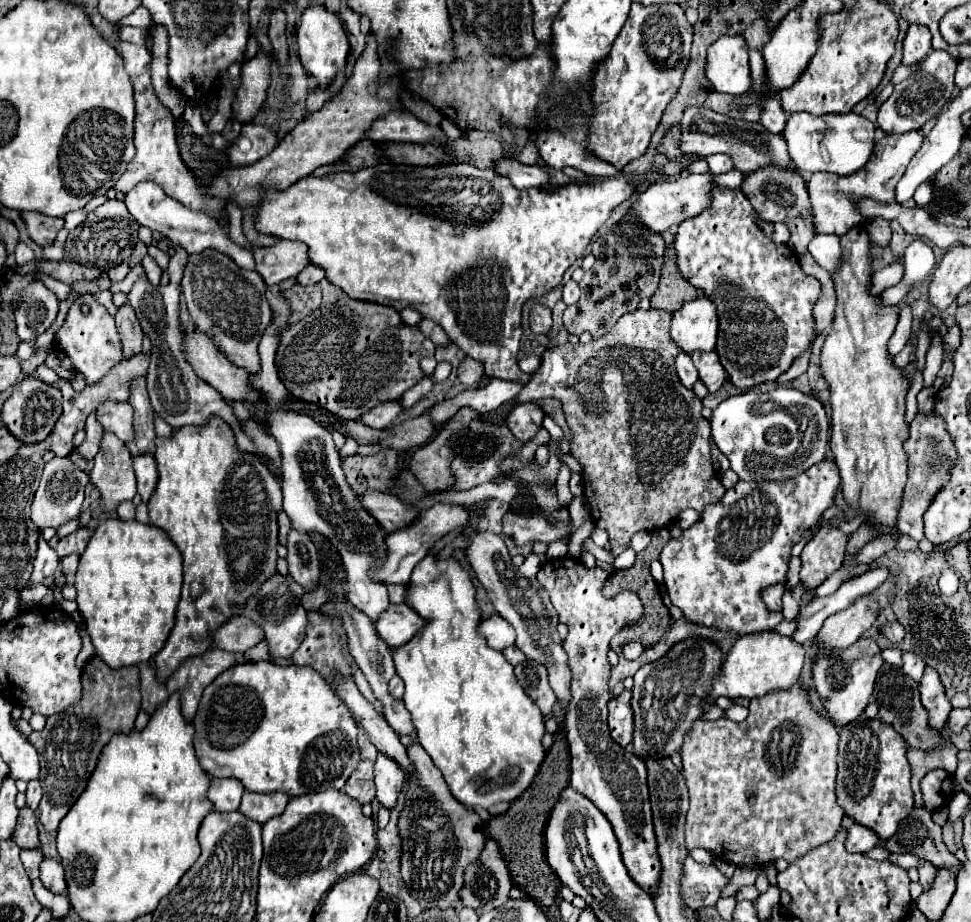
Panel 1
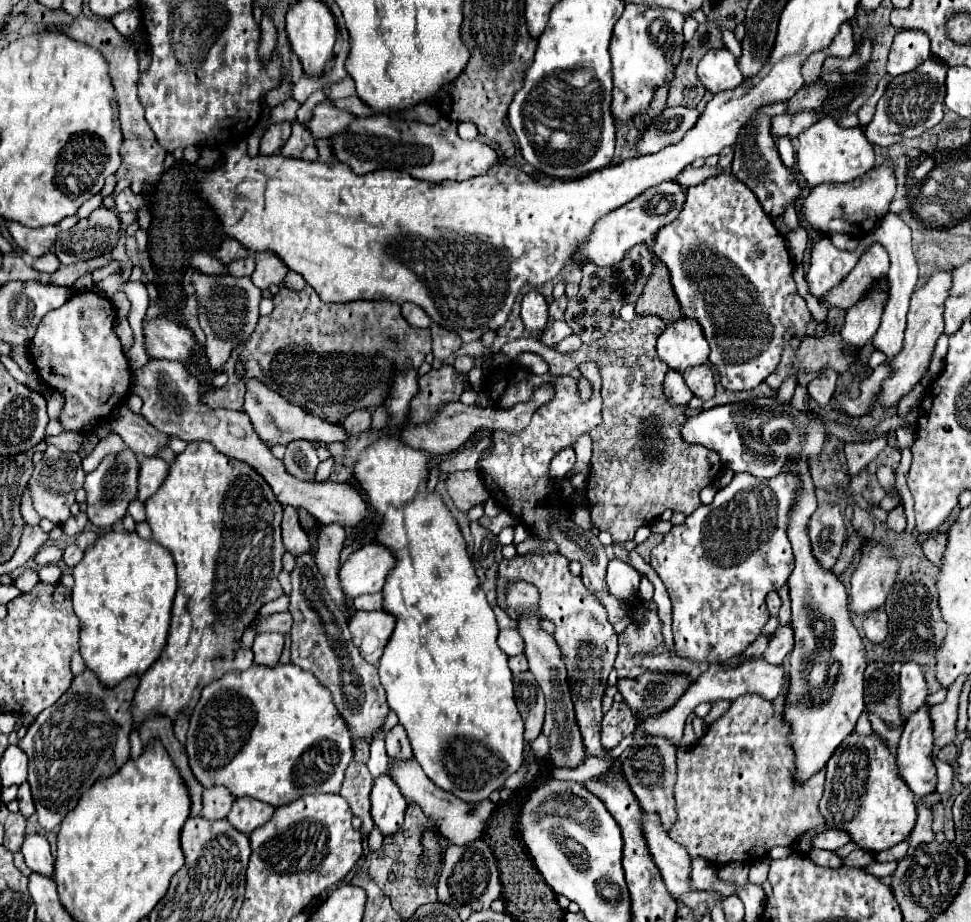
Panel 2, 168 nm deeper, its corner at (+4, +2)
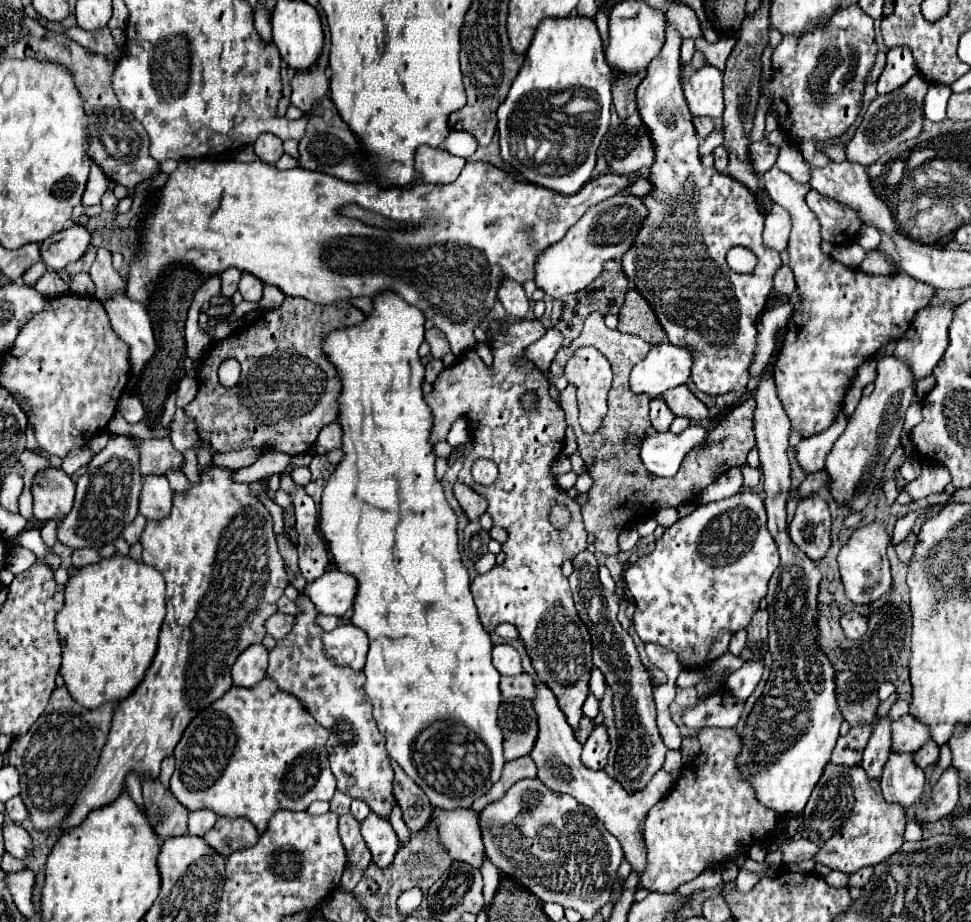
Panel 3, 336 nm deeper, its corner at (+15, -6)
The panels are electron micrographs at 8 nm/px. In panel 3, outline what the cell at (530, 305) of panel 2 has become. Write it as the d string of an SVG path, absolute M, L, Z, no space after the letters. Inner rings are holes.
M505 278L497 290L497 300L503 304L511 318L525 318L529 310L529 298L523 292L523 286L515 280Z

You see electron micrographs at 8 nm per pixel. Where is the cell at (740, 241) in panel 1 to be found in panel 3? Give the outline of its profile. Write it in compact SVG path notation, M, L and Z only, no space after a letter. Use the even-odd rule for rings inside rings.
M667 22L667 28L665 28L665 42L663 42L663 48L659 52L657 58L651 60L651 64L647 66L647 72L645 72L645 78L641 80L639 88L637 88L637 108L639 108L639 116L641 116L641 122L647 126L647 132L651 136L651 142L653 142L653 150L655 150L655 160L649 168L649 182L653 186L653 192L647 194L643 200L643 204L647 206L647 218L643 220L641 228L639 228L639 234L637 238L633 240L633 246L625 252L623 256L623 272L625 276L629 278L629 286L631 288L637 288L641 292L641 296L649 302L649 306L653 308L659 324L663 326L663 330L667 332L669 336L669 342L675 344L675 346L683 346L691 352L693 356L693 368L691 368L691 380L693 384L705 392L705 394L711 394L711 396L717 396L717 394L727 394L727 392L745 392L745 386L749 382L749 364L751 364L751 358L753 358L753 350L755 350L755 336L757 336L757 318L759 314L763 312L765 304L767 304L767 298L769 298L769 292L773 290L773 274L777 272L777 268L781 266L781 258L779 258L779 252L775 250L769 250L765 248L763 244L763 222L765 222L765 214L759 210L759 204L755 200L755 194L745 186L741 184L739 180L727 176L727 174L721 174L717 172L715 168L705 168L703 162L701 162L701 156L699 156L699 138L695 136L695 128L693 128L693 122L691 122L691 116L689 116L689 110L685 108L685 98L683 98L683 88L681 88L681 62L679 62L679 48L681 48L681 34L677 32L677 28L673 24ZM735 246L745 246L749 248L755 256L757 256L757 266L753 272L749 274L737 274L733 272L729 266L727 266L727 252Z

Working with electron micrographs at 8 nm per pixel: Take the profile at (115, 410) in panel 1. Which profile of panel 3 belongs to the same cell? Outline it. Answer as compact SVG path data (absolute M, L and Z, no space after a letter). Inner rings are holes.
M153 438L153 440L139 440L141 448L141 472L145 476L165 476L169 470L183 468L183 454L171 446L169 438Z

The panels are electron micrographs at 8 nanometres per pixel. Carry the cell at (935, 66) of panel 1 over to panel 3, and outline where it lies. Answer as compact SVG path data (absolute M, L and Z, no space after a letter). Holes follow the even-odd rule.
M915 74L905 84L905 88L899 88L897 92L891 92L889 96L877 96L869 104L861 126L857 128L853 140L845 148L847 162L857 162L857 164L869 166L869 164L881 160L881 156L885 156L887 152L897 148L901 142L917 138L921 132L921 124L923 124L923 98L925 98L927 88L929 88L929 84L919 74Z

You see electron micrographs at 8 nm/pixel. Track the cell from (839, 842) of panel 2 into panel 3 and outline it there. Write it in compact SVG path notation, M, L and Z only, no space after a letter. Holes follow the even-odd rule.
M799 838L799 840L785 842L781 846L781 852L783 852L783 862L785 864L791 864L791 862L809 860L813 856L813 852L817 852L817 848L815 848L815 844L811 844L811 840Z

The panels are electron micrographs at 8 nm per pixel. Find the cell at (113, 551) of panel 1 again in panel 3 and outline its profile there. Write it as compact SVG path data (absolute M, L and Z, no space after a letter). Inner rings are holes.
M117 554L75 572L71 580L65 584L65 604L55 620L55 628L63 648L59 674L63 676L65 686L73 696L73 700L87 710L95 710L101 704L119 702L127 698L139 686L147 668L151 666L163 618L165 618L165 582L163 576L153 566Z

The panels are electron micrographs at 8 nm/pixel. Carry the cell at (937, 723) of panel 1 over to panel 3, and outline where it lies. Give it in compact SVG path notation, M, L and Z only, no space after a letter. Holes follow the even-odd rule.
M891 754L883 776L881 776L881 790L887 802L895 802L901 806L917 804L923 796L925 774L917 764L913 764L911 754Z

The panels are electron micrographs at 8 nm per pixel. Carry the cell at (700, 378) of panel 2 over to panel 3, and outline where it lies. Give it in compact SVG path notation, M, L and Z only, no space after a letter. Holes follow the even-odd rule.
M687 386L665 392L663 400L675 416L683 416L689 420L705 420L709 416L707 406L701 400L697 400Z

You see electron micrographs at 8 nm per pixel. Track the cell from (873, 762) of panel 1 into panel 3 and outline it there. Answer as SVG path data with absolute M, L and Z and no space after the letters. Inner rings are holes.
M825 766L825 772L803 812L805 836L819 846L819 852L813 856L815 864L843 874L855 874L863 866L875 866L897 852L903 844L905 824L905 810L899 804L885 804L879 782L869 780L861 766Z

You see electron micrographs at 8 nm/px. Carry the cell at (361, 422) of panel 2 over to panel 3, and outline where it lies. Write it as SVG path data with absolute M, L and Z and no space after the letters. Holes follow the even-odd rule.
M331 422L331 424L321 428L321 432L315 440L313 452L321 456L321 454L325 454L329 450L335 450L335 448L341 448L341 426L337 422Z

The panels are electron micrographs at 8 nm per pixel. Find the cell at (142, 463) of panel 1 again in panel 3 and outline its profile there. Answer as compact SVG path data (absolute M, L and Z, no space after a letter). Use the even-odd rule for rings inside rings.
M147 476L143 482L139 514L147 520L163 520L171 514L173 506L173 490L169 490L169 482L165 476Z

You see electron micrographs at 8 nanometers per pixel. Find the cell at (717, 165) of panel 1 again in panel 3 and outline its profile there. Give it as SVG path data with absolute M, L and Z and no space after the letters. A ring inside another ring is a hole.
M719 146L719 148L715 148L715 168L719 170L719 172L727 172L727 164L729 164L729 152L723 148L723 146Z

